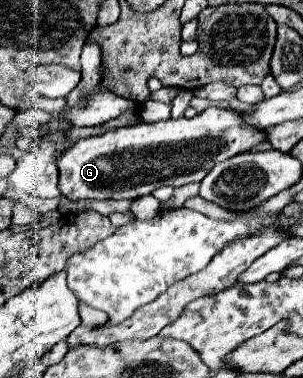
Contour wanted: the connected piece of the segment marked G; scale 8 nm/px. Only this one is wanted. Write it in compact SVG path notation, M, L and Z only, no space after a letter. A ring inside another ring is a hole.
M209 107L203 113L195 115L193 119L169 119L159 123L139 123L131 127L121 127L115 131L107 131L97 137L81 139L73 147L69 147L57 159L59 165L59 189L61 193L71 199L137 199L143 195L151 195L155 189L163 185L181 187L191 181L201 181L217 163L245 153L257 145L265 143L265 131L253 129L253 125L245 125L245 117L241 111L233 109L217 109Z

